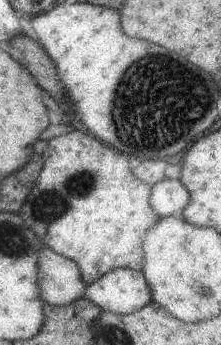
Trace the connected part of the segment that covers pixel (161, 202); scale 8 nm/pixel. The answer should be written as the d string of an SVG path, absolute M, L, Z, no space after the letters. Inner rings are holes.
M166 178L152 187L149 201L160 217L174 216L176 213L181 216L184 208L191 203L191 193L180 180Z

